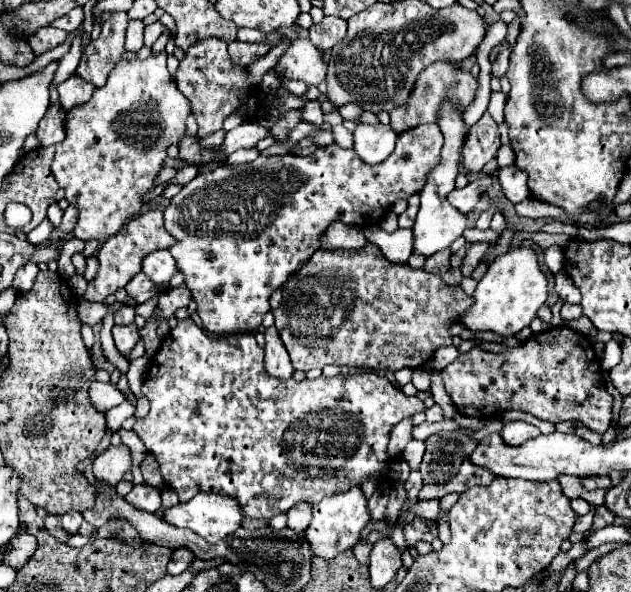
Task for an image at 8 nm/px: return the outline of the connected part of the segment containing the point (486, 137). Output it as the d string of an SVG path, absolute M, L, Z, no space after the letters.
M486 111L466 137L466 143L462 149L464 169L468 173L478 173L490 159L496 157L494 143L496 145L500 143L500 133L492 115Z

